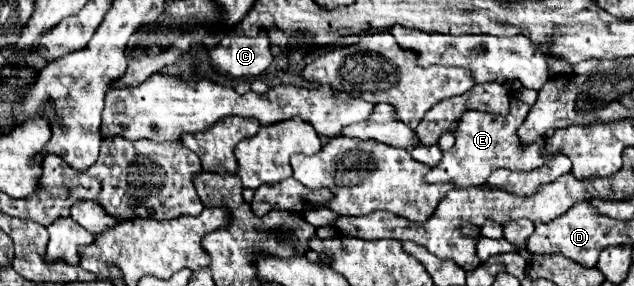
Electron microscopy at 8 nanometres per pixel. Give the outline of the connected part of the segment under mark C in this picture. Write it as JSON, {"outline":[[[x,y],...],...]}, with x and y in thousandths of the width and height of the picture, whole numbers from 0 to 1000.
{"outline":[[[410,105],[407,126],[356,119],[331,182],[331,203],[347,259],[363,273],[404,273],[429,217],[423,112]]]}

